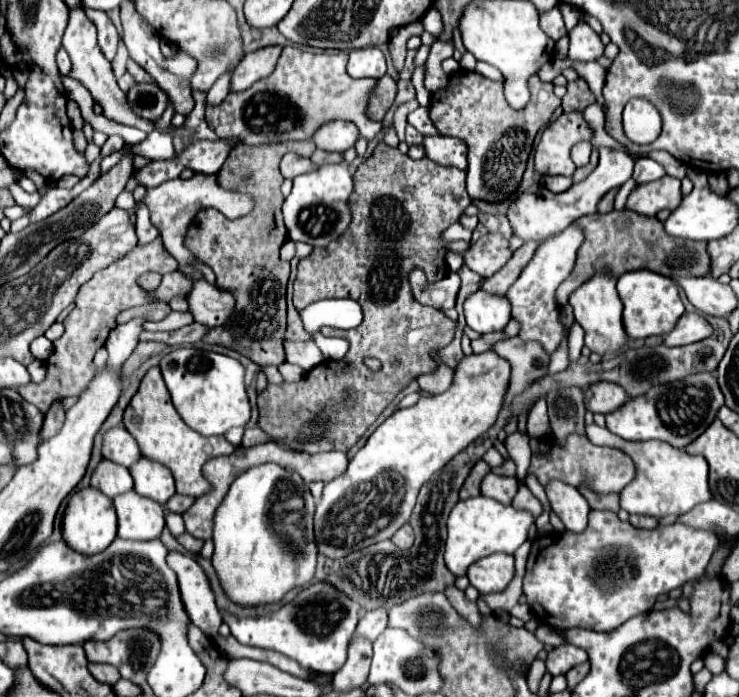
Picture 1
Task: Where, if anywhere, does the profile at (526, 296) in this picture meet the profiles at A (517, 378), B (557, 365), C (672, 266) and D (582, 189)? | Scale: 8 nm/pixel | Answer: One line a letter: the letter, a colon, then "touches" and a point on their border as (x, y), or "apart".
A: touches (536, 342)
B: touches (558, 347)
C: touches (574, 263)
D: touches (554, 235)

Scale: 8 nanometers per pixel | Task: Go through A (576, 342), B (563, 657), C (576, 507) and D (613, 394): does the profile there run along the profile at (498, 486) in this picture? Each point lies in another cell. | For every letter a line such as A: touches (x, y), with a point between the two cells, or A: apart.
A: apart
B: apart
C: apart
D: apart

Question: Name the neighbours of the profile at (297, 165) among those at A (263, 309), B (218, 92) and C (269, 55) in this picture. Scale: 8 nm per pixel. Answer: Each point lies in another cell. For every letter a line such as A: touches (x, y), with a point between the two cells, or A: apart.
A: touches (284, 155)
B: apart
C: apart

